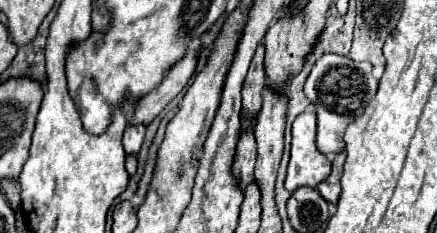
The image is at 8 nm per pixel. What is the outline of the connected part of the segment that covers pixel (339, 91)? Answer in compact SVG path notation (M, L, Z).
M329 53L313 65L305 81L305 95L317 107L317 149L329 159L333 159L335 153L345 149L343 133L347 125L363 113L365 105L373 99L377 91L377 79L371 71L373 65L369 63L359 63L351 61L349 57Z

